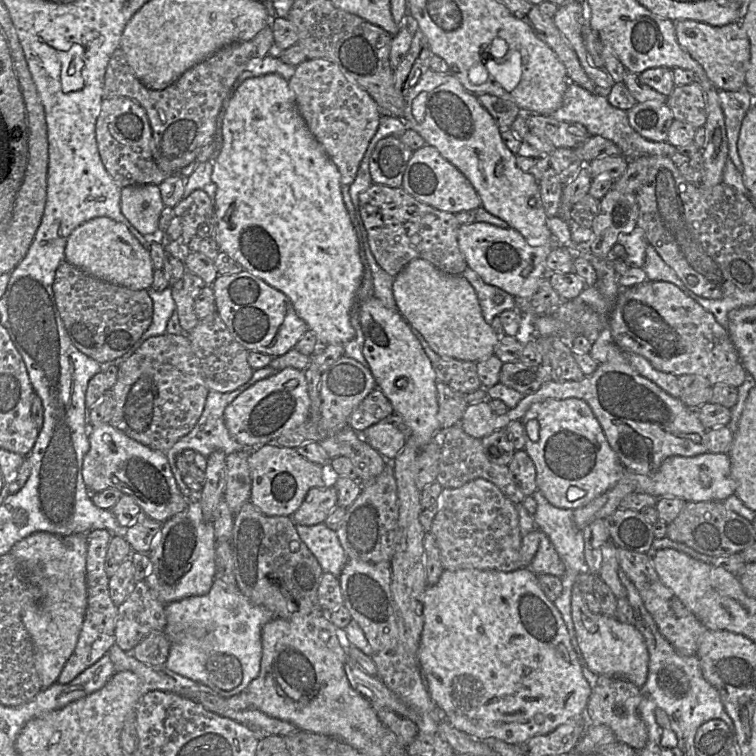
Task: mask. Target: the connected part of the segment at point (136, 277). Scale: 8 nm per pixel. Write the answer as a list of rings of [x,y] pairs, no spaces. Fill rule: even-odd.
[[[96,217],[75,228],[67,240],[65,260],[108,283],[133,290],[149,290],[152,286],[155,269],[149,250],[124,224],[108,217]]]

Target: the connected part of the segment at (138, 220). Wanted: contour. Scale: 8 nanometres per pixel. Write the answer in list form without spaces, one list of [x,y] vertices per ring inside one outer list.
[[[132,185],[122,188],[121,211],[143,235],[159,231],[159,218],[164,207],[158,185]]]

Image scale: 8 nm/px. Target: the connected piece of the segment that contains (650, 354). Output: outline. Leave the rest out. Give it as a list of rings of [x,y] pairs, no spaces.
[[[646,280],[640,284],[634,285],[629,288],[622,288],[617,296],[614,308],[609,315],[609,328],[612,336],[612,341],[623,351],[639,354],[645,357],[657,370],[662,372],[671,373],[676,376],[684,374],[694,374],[706,378],[712,385],[726,384],[733,387],[739,387],[745,381],[747,371],[742,365],[738,356],[737,350],[730,338],[728,331],[721,326],[714,315],[704,309],[694,299],[685,294],[680,288],[670,282],[666,281],[650,281]]]

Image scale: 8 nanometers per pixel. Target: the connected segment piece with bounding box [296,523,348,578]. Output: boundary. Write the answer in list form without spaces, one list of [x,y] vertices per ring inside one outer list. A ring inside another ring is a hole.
[[[325,523],[313,526],[296,525],[301,540],[317,559],[322,571],[337,578],[348,560],[337,536]]]

